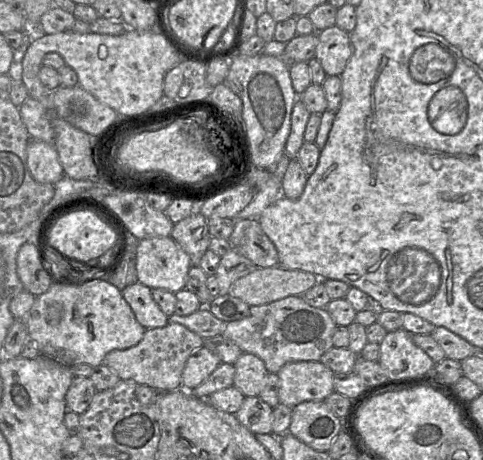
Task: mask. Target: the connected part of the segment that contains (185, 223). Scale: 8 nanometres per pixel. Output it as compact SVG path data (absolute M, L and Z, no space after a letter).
M197 207L191 215L174 224L170 236L190 256L192 266L200 266L203 255L209 249L211 235L208 219Z

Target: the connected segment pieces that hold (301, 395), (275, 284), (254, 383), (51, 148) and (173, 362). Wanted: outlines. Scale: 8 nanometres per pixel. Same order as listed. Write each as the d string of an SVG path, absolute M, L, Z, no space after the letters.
M320 361L286 363L278 376L279 403L290 407L305 401L325 401L335 391L335 373Z
M281 265L258 267L237 279L228 294L252 307L269 304L290 295L302 296L319 280L321 279L311 272L287 269Z
M243 353L234 363L234 386L245 397L259 396L268 371L264 362L254 354Z
M30 138L27 164L32 177L39 183L54 185L64 176L54 144Z
M179 323L146 329L142 340L124 350L112 350L103 360L120 380L133 380L157 391L175 391L182 388L181 377L185 364L194 350L202 347L204 338Z

